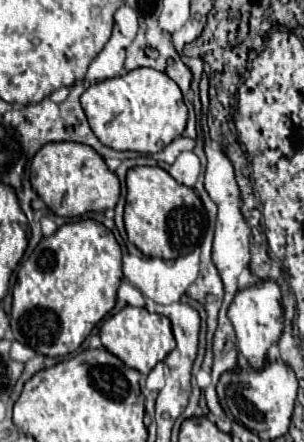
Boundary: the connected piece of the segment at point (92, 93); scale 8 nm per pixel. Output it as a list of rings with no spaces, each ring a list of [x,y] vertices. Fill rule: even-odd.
[[[136,68],[124,76],[96,82],[80,96],[90,128],[104,146],[140,154],[158,153],[184,132],[188,110],[180,100],[182,92],[174,80],[154,68]]]

